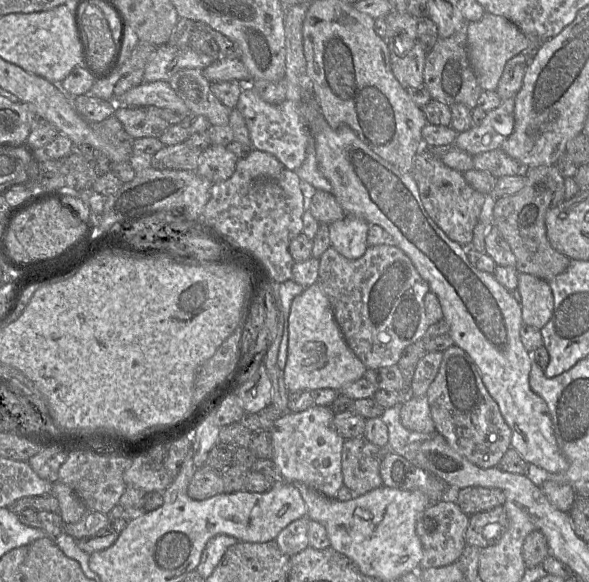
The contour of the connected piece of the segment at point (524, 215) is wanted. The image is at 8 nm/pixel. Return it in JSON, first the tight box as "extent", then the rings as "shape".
{"extent":[493,165,571,282],"shape":[[[541,165],[525,167],[525,186],[516,194],[504,196],[495,200],[493,208],[493,226],[495,226],[505,241],[509,244],[516,258],[518,273],[527,273],[541,278],[547,282],[563,273],[571,260],[564,254],[555,250],[550,244],[545,226],[546,213],[564,201],[565,182],[556,165]]]}

